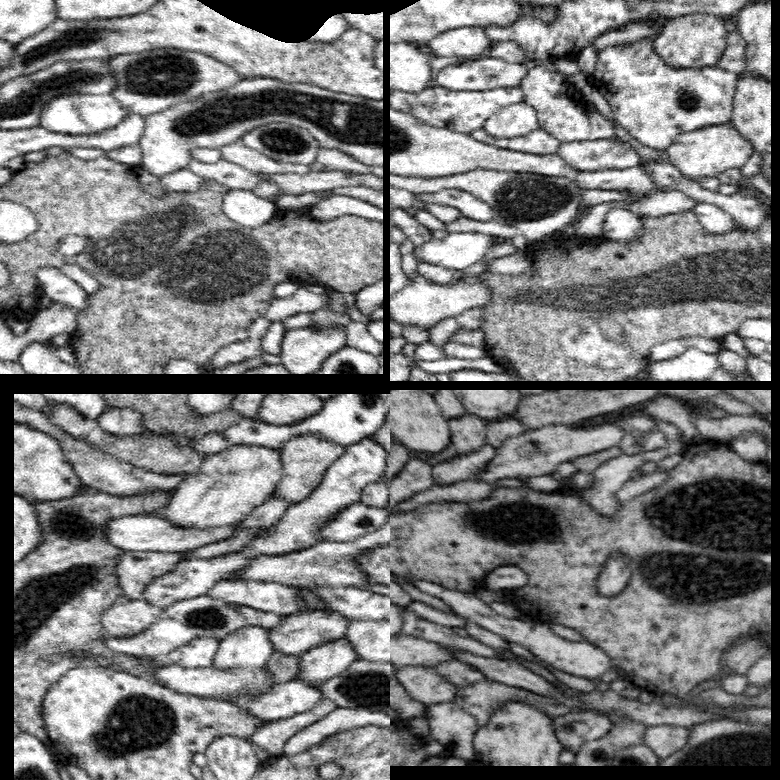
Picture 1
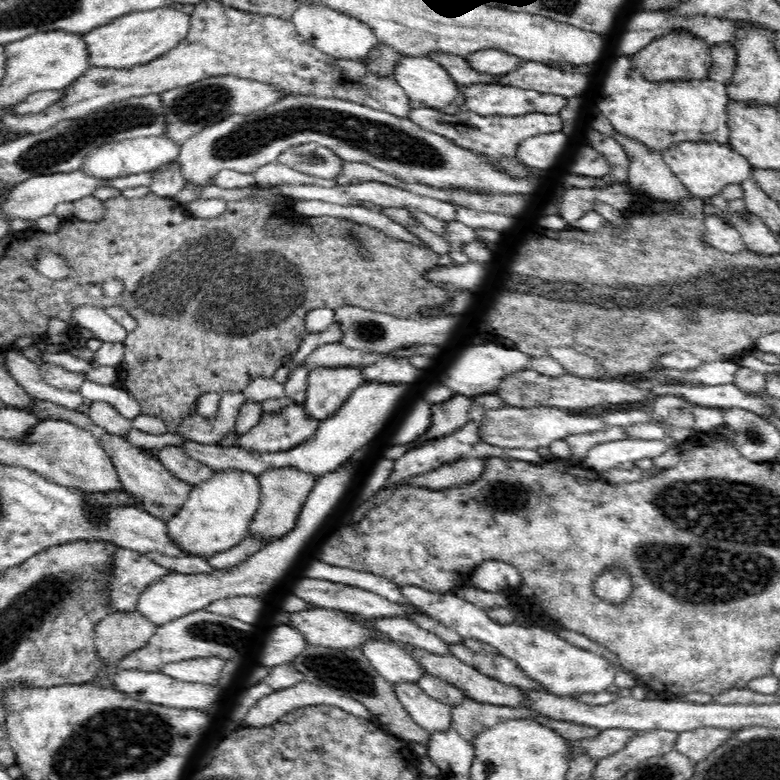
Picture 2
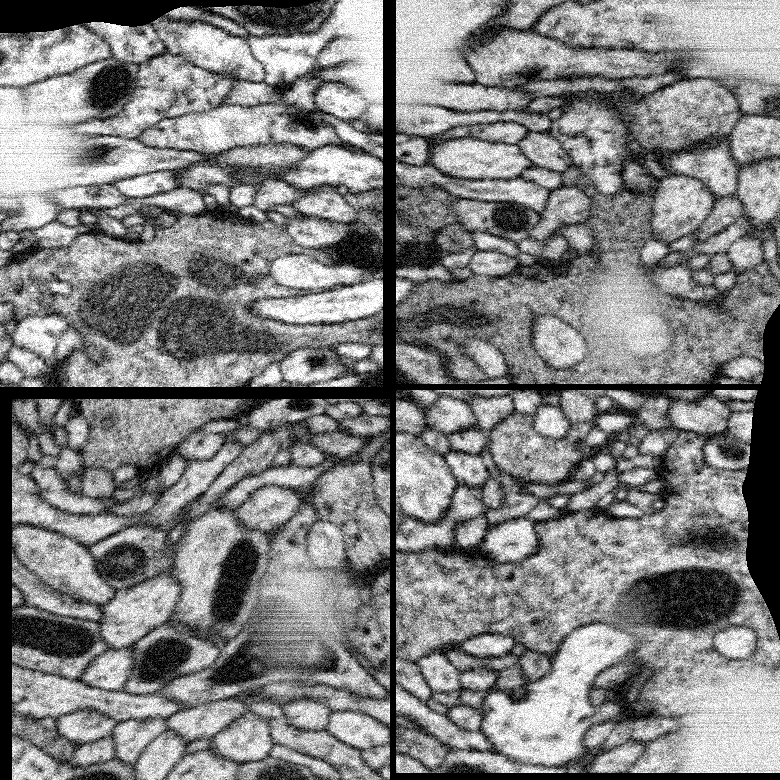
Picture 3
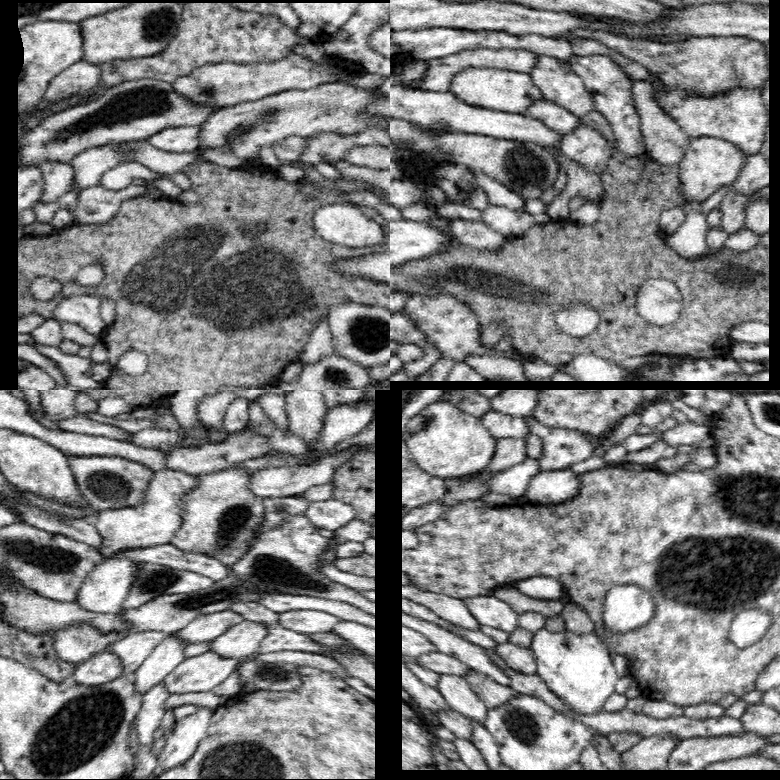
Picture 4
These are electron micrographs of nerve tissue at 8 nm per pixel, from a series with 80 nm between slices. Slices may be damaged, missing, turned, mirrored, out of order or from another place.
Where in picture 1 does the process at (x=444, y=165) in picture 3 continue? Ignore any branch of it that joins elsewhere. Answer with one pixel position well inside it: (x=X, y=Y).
(x=518, y=120)

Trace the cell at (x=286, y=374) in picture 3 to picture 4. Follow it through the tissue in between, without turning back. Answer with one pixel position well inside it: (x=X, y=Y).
(x=370, y=336)

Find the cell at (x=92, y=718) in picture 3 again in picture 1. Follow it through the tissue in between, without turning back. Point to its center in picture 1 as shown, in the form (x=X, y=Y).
(x=127, y=618)

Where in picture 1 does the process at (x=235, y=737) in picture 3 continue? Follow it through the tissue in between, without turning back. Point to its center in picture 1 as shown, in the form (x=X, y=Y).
(x=330, y=660)

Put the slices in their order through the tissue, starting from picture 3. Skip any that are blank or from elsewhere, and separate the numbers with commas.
3, 4, 2, 1

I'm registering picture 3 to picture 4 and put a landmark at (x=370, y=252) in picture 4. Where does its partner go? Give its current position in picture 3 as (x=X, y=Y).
(x=320, y=295)

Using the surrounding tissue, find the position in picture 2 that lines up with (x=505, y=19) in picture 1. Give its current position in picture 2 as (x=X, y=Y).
(x=534, y=46)

